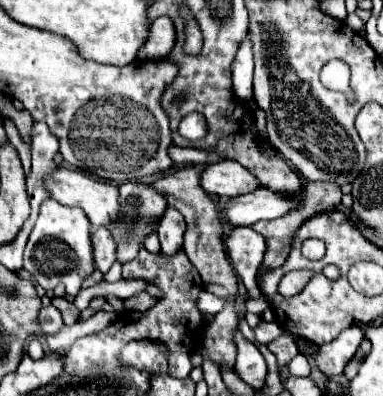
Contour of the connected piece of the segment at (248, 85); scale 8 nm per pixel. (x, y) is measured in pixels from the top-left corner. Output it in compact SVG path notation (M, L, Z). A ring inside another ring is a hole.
M249 37L239 47L237 57L235 57L235 67L231 69L233 69L235 93L243 101L251 101L253 99L253 53L251 53Z

